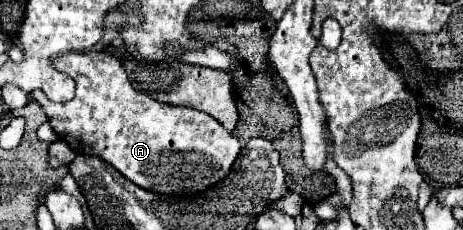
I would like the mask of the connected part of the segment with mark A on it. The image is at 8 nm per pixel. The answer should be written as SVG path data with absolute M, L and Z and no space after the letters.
M98 51L66 53L56 59L56 67L76 81L76 97L68 103L54 103L38 89L32 95L42 105L58 137L64 139L76 153L96 155L116 167L116 171L120 171L134 185L164 195L196 195L220 183L230 173L230 167L242 149L240 141L206 113L188 107L164 105L146 93L134 91L120 61L114 55Z

